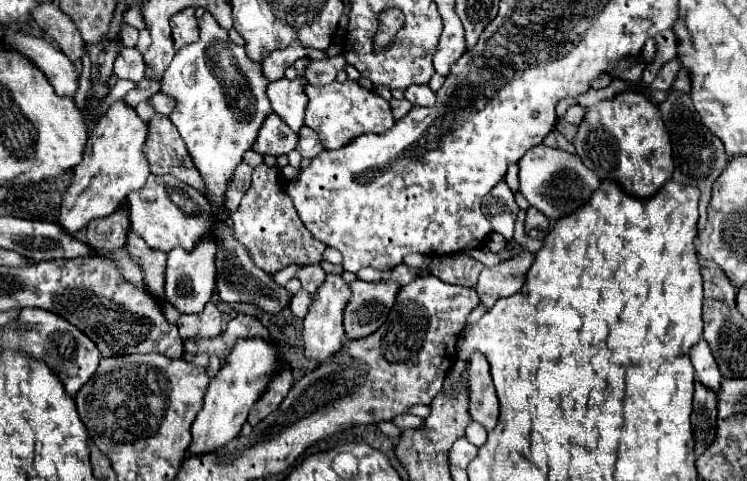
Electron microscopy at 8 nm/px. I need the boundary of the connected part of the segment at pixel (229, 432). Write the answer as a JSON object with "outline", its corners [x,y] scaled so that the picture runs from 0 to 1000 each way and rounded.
{"outline":[[[351,703],[319,707],[308,740],[303,744],[303,757],[295,765],[295,773],[276,811],[273,848],[265,857],[257,881],[257,919],[252,927],[254,944],[268,948],[286,940],[303,927],[316,906],[321,906],[321,894],[329,881],[337,840],[345,832],[353,802],[361,794],[361,782],[367,778],[372,753],[375,753],[375,736]]]}

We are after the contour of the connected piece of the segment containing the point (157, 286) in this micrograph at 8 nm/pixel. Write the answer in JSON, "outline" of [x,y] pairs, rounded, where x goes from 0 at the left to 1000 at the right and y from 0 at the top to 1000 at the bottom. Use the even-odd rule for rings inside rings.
{"outline":[[[174,478],[174,491],[171,491],[171,499],[169,499],[169,516],[171,516],[171,524],[177,524],[177,532],[193,553],[195,590],[201,595],[201,603],[203,603],[209,615],[220,620],[220,615],[217,615],[217,590],[220,590],[222,528],[198,516],[195,503],[193,503],[179,478]]]}

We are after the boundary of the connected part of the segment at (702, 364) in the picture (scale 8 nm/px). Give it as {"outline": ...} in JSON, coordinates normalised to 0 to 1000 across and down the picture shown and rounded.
{"outline":[[[937,707],[934,715],[926,719],[926,728],[924,728],[924,748],[926,748],[929,765],[932,765],[934,790],[937,790],[942,802],[948,802],[948,807],[953,807],[956,815],[961,815],[961,811],[964,811],[964,794],[967,794],[967,778],[964,778],[961,761],[959,761],[959,748],[956,748],[956,740],[953,740],[950,719],[948,719],[945,707]]]}

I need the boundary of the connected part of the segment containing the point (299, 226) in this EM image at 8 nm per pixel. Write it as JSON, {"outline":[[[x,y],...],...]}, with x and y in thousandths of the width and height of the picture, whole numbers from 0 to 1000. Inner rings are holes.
{"outline":[[[348,341],[340,349],[337,387],[327,403],[316,441],[308,445],[308,453],[313,462],[319,499],[329,507],[340,549],[345,549],[345,557],[356,561],[359,570],[369,570],[386,549],[428,549],[436,520],[436,511],[410,478],[404,457],[394,441],[388,412],[372,391],[372,345]]]}

